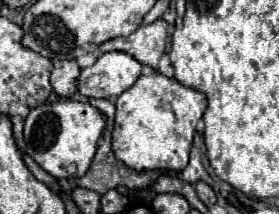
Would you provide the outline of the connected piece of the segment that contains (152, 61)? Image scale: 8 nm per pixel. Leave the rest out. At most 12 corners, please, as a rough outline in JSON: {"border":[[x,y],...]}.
{"border":[[157,19],[127,37],[101,43],[101,53],[123,51],[155,69],[167,43]]}

